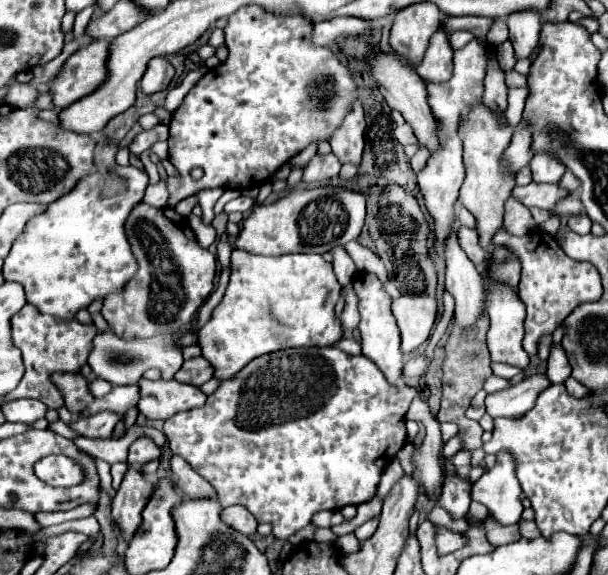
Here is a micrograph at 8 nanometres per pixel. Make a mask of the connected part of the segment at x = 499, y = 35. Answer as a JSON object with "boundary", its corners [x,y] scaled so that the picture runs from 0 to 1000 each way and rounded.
{"boundary":[[[814,37],[814,43],[808,47],[808,54],[801,57],[801,71],[811,78],[821,78],[827,71],[834,71],[834,40],[831,37]]]}

